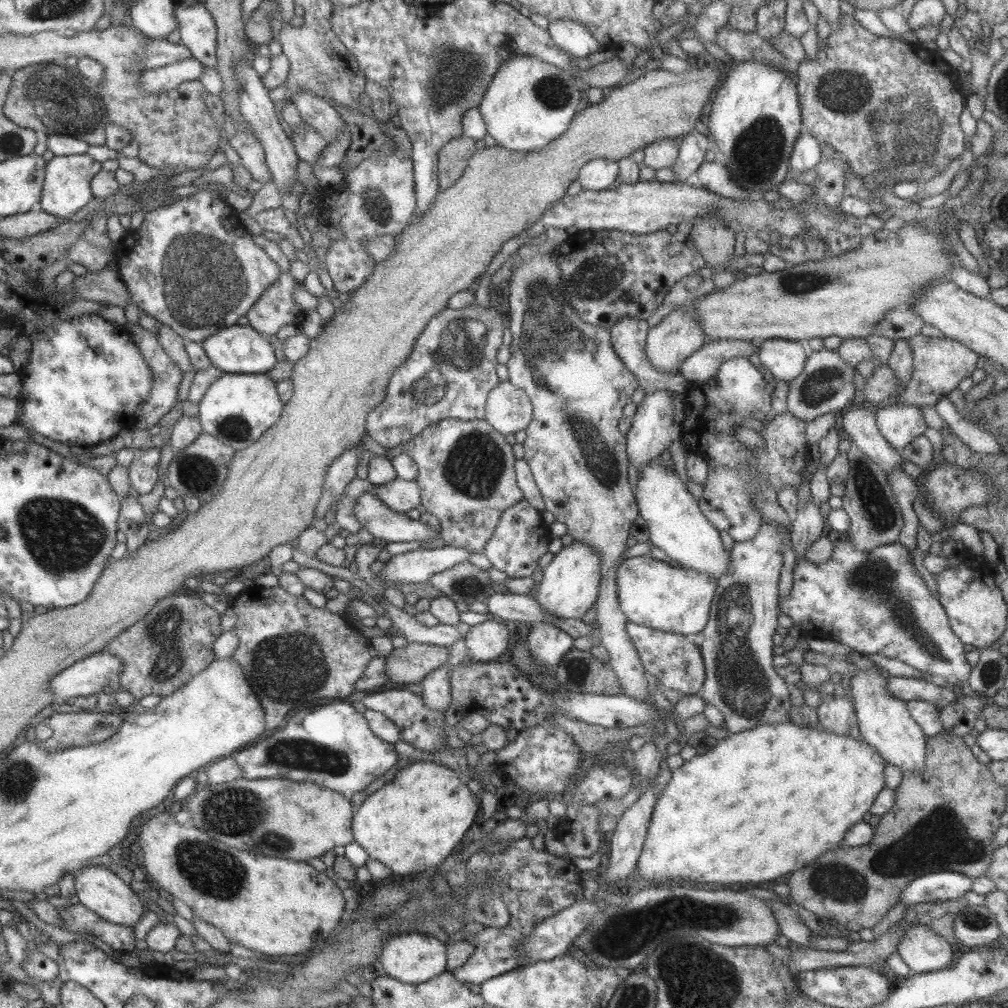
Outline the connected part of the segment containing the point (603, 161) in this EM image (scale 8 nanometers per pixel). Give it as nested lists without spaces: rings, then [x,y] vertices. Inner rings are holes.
[[[599,157],[585,162],[579,169],[576,180],[583,190],[597,192],[597,190],[607,190],[611,187],[617,175],[617,161]]]

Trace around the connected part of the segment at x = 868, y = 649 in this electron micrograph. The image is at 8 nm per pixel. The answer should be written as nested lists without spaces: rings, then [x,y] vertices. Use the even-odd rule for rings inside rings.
[[[845,533],[832,536],[834,546],[829,561],[815,565],[805,560],[795,565],[790,593],[778,601],[778,613],[791,619],[792,626],[799,628],[803,639],[811,636],[832,640],[863,655],[882,654],[895,658],[930,676],[940,676],[949,688],[958,693],[961,683],[967,681],[972,666],[965,661],[963,643],[950,630],[946,613],[927,590],[907,550],[896,541],[877,546],[871,551],[859,551],[851,545]]]

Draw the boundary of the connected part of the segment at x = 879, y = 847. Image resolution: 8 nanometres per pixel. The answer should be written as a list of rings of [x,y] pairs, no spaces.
[[[945,731],[926,737],[924,765],[917,774],[902,770],[900,784],[893,789],[893,806],[882,814],[871,840],[856,847],[834,847],[821,853],[807,868],[793,872],[786,883],[792,900],[819,918],[857,932],[881,922],[887,910],[900,901],[904,886],[914,878],[940,870],[959,872],[972,879],[985,875],[998,847],[993,836],[1001,826],[999,816],[1005,812],[1006,785],[996,783],[987,765],[978,762],[969,749],[962,737]]]

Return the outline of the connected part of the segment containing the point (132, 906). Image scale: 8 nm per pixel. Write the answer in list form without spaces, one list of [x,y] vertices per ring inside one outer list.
[[[89,865],[74,871],[73,886],[75,896],[79,899],[78,903],[103,920],[133,927],[134,923],[143,915],[141,901],[137,899],[135,892],[103,865]]]

